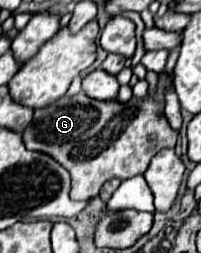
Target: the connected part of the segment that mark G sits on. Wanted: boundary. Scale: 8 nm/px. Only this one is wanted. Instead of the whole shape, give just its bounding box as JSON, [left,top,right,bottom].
[22,72,178,200]

